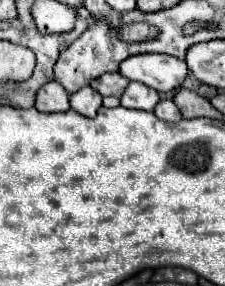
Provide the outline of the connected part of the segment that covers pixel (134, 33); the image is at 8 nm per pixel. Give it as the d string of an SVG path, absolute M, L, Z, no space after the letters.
M133 23L122 27L118 36L122 42L146 42L158 36L158 28L147 23Z

